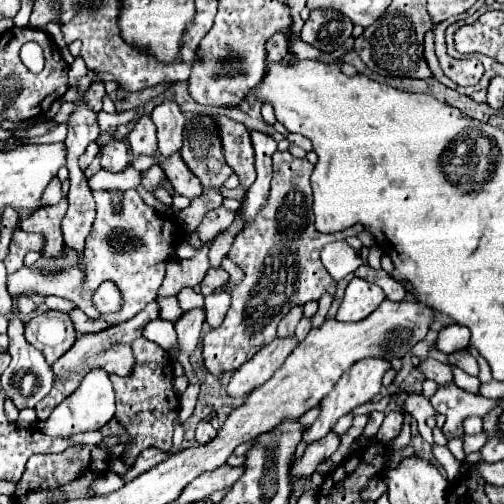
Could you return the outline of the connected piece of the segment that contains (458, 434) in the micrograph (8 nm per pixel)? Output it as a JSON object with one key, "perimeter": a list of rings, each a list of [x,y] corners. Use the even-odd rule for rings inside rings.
{"perimeter":[[[455,382],[447,384],[447,386],[439,386],[437,392],[429,398],[431,406],[439,412],[445,414],[445,426],[443,436],[447,440],[451,438],[463,438],[463,426],[461,422],[467,416],[485,416],[489,410],[493,410],[497,406],[497,400],[487,400],[481,394],[469,394],[461,388],[455,386]]]}

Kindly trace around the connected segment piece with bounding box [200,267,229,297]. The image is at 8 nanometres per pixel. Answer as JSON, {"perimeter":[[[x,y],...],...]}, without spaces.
{"perimeter":[[[211,267],[207,272],[204,281],[200,284],[201,293],[204,297],[212,294],[216,288],[223,286],[228,279],[229,274],[222,267]]]}

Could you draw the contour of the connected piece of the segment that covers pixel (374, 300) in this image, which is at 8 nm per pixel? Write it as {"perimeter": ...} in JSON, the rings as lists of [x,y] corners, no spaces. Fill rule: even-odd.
{"perimeter":[[[353,278],[345,290],[345,298],[339,306],[337,320],[359,322],[365,316],[369,316],[383,300],[385,300],[385,294],[379,286],[361,278]]]}

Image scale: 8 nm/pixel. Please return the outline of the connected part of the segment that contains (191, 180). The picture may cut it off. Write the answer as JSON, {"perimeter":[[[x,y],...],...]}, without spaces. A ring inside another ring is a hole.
{"perimeter":[[[155,152],[155,158],[161,160],[161,168],[163,168],[165,176],[169,178],[169,182],[173,184],[177,194],[187,196],[189,200],[191,198],[195,200],[199,194],[203,194],[203,186],[199,184],[199,178],[185,166],[185,162],[181,160],[181,154],[173,154],[167,160],[159,152]]]}

